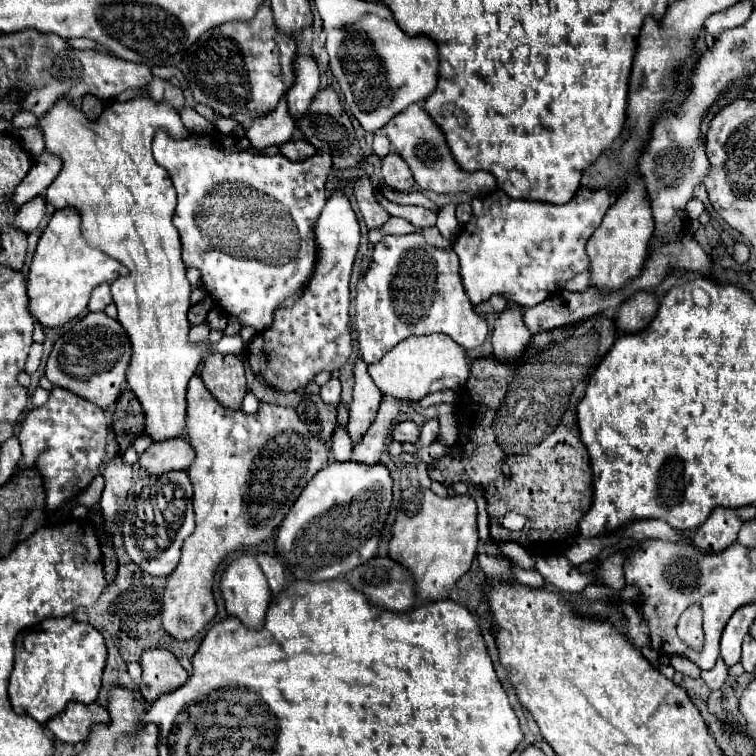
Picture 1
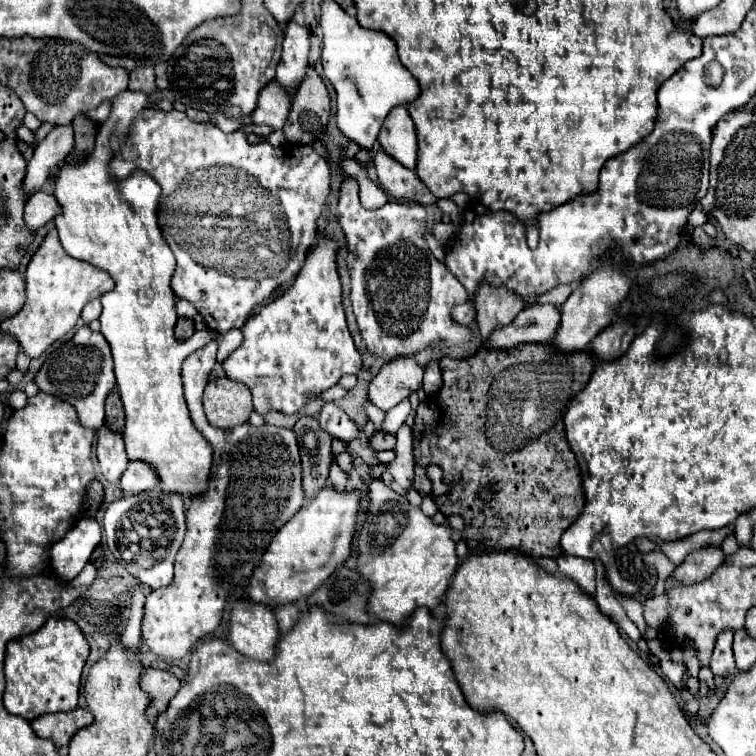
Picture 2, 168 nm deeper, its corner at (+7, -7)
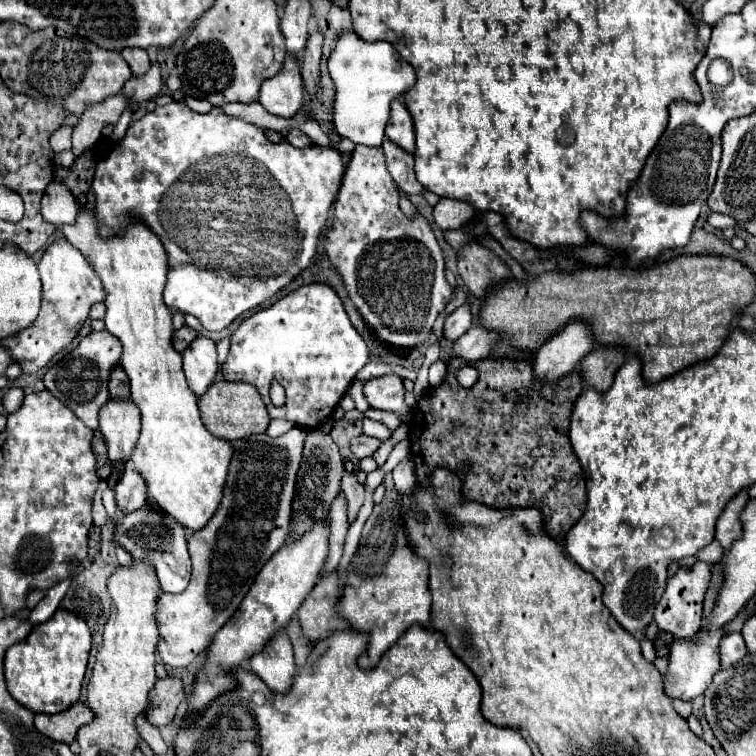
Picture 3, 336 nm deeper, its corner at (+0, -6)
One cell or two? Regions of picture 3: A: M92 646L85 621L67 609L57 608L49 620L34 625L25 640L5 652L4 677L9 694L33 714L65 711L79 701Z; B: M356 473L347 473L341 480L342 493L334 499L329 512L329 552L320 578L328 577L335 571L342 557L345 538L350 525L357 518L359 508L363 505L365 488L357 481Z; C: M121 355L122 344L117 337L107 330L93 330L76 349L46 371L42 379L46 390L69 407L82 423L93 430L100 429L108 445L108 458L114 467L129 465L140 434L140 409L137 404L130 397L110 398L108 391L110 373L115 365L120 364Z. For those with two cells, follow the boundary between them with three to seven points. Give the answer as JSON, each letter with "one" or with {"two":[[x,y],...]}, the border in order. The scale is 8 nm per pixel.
{"A":"one","B":{"two":[[342,491],[346,506],[346,519],[349,526]]},"C":{"two":[[110,398],[98,411],[98,428]]}}

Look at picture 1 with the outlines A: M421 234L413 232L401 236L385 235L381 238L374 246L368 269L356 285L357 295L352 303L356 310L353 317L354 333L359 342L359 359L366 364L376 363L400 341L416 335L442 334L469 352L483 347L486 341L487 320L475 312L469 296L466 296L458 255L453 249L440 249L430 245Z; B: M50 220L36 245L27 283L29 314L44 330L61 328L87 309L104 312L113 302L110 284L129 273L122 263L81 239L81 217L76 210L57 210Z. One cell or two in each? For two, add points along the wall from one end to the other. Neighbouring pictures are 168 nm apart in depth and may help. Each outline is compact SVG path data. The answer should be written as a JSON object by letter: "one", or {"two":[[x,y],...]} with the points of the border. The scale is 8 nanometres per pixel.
{"A":"one","B":{"two":[[109,284],[102,282],[91,291],[87,304],[88,308]]}}

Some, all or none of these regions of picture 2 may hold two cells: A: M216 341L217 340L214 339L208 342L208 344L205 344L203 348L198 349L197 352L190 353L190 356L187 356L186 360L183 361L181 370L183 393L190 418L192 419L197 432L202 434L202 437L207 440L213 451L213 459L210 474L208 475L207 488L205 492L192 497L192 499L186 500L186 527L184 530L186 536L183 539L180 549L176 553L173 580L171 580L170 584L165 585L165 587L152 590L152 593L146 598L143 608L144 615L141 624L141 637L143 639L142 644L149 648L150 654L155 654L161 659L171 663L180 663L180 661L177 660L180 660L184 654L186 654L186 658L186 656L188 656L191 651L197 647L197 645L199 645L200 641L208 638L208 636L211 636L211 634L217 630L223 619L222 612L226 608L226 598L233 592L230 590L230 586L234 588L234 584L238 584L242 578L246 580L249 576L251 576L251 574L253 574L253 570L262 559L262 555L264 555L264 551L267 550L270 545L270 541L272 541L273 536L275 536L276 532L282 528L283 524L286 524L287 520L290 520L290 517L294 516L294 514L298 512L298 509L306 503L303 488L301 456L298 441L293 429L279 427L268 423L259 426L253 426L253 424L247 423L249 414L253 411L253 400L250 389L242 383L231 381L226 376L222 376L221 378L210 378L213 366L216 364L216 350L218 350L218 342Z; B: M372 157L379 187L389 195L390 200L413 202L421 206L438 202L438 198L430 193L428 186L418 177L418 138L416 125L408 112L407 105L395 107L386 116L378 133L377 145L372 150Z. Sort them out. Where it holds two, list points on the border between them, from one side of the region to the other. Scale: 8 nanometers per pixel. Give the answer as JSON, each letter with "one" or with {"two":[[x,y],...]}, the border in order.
{"A":{"two":[[210,378],[202,391],[205,417],[216,427],[226,430],[246,423]]},"B":{"two":[[376,145],[380,146],[406,167],[416,171]]}}

